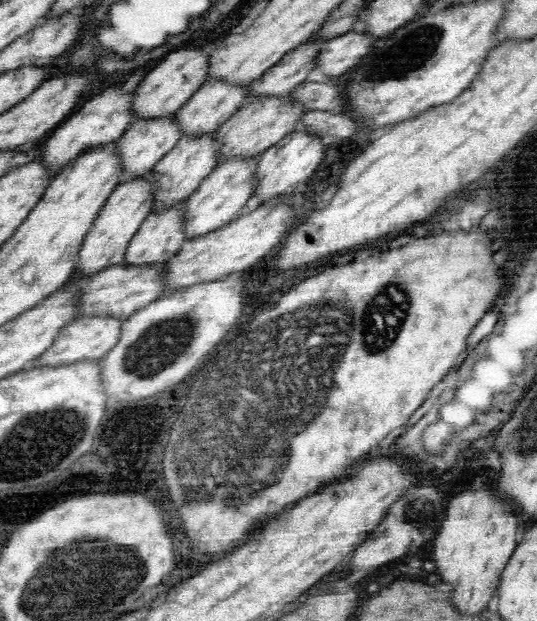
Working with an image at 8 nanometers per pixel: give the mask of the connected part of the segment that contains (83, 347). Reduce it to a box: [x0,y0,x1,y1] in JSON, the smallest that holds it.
[29,315,121,367]

